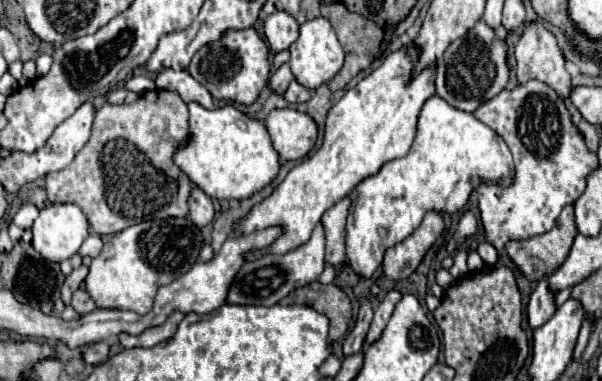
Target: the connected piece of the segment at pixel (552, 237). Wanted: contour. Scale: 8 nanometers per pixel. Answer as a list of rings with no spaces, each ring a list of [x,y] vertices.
[[[569,204],[563,208],[563,212],[557,218],[557,224],[549,232],[527,238],[527,240],[509,240],[505,248],[507,248],[509,258],[519,266],[519,270],[529,280],[539,280],[543,276],[549,276],[555,268],[559,268],[559,264],[563,264],[563,260],[567,258],[567,254],[571,250],[575,234],[577,234],[577,224],[575,224],[575,216],[573,216],[573,204]]]

